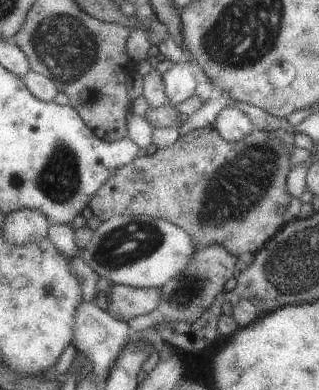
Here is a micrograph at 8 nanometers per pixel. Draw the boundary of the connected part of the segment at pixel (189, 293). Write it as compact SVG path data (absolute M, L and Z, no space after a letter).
M216 244L197 250L183 274L173 277L173 280L159 288L162 294L159 306L151 313L142 314L128 322L130 333L140 334L146 328L169 319L194 321L201 311L212 305L212 302L223 292L227 281L234 277L237 260L237 256L233 256L228 250Z

